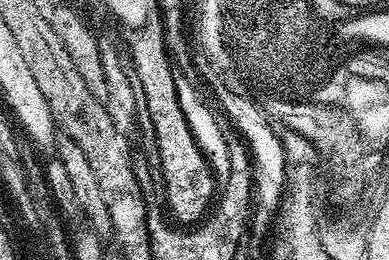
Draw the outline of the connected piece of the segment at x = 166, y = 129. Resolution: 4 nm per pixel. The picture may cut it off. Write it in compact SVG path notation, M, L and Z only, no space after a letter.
M149 20L149 24L145 24L145 28L137 28L137 32L129 32L129 40L133 40L133 45L127 48L131 72L143 101L144 115L145 112L149 115L149 124L153 127L153 144L157 147L155 164L161 168L162 182L165 183L164 207L170 217L173 215L178 220L178 225L196 225L206 219L219 183L179 106L175 81L169 79L169 64L165 64L165 52L161 50L161 32L157 32L157 20Z

